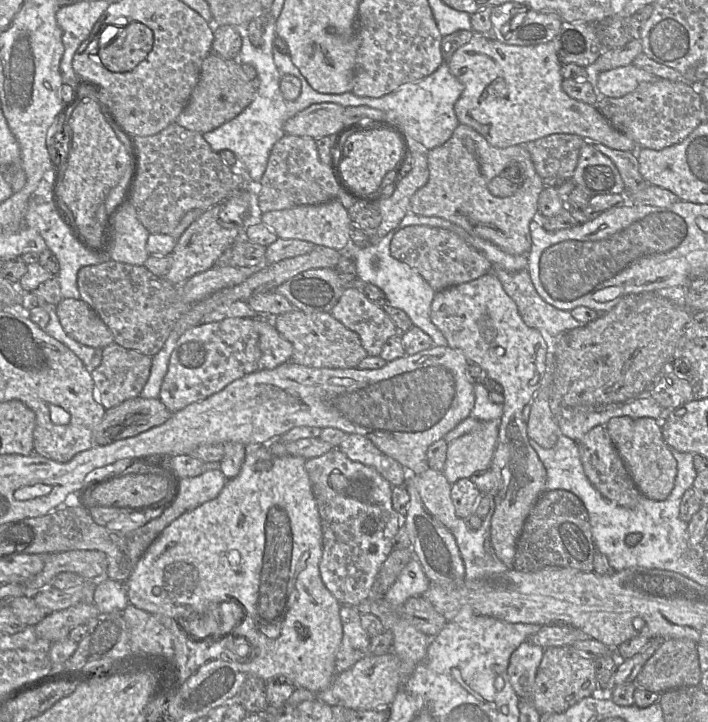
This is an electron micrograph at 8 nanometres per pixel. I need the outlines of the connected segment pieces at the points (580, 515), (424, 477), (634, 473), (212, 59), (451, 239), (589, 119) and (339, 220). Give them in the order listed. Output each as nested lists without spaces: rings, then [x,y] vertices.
[[[549,490],[539,497],[524,522],[512,568],[534,572],[546,567],[565,567],[590,572],[593,571],[596,551],[588,512],[583,502],[570,491]]]
[[[431,468],[413,476],[426,509],[449,530],[458,516],[451,499],[451,484],[442,472]]]
[[[620,416],[610,419],[605,427],[641,494],[655,501],[667,499],[675,484],[677,462],[663,439],[661,422],[648,417]]]
[[[211,52],[202,63],[199,80],[176,123],[187,130],[201,134],[210,132],[239,115],[252,102],[256,92],[257,88],[252,85],[252,81],[244,73],[238,59],[223,59]]]
[[[411,225],[398,230],[390,245],[392,257],[418,270],[435,292],[492,272],[493,264],[457,234],[443,228]]]
[[[475,34],[472,39],[460,46],[448,59],[445,60],[449,67],[450,72],[463,84],[463,92],[455,103],[454,110],[460,124],[467,125],[481,134],[487,142],[496,148],[508,148],[518,145],[527,145],[528,143],[544,138],[553,134],[574,134],[578,135],[587,142],[601,143],[605,146],[621,151],[638,151],[638,146],[634,141],[626,137],[624,134],[616,130],[611,123],[600,113],[595,105],[589,105],[582,101],[571,98],[562,89],[563,77],[561,73],[562,63],[560,62],[552,41],[530,46],[509,45],[498,41],[491,35]]]
[[[338,198],[318,205],[304,205],[266,212],[259,216],[259,220],[270,228],[278,238],[308,241],[339,252],[347,250],[350,244],[351,220],[348,210]]]

